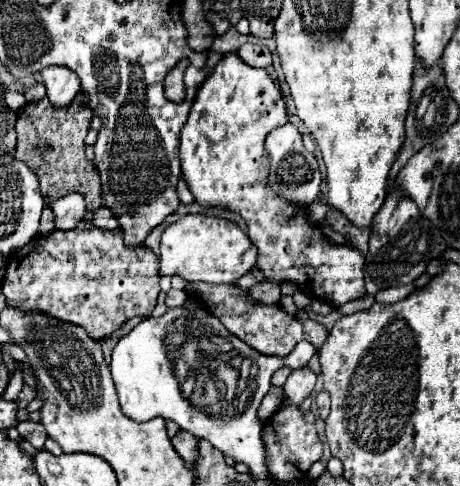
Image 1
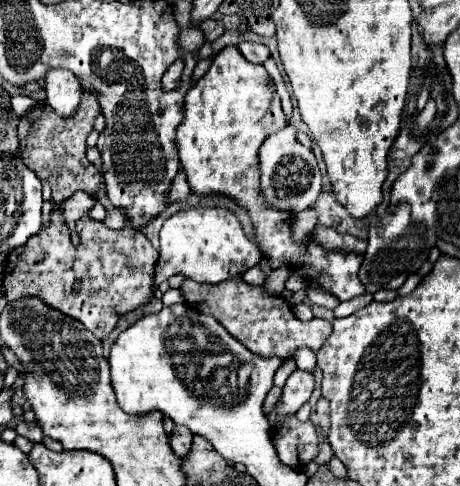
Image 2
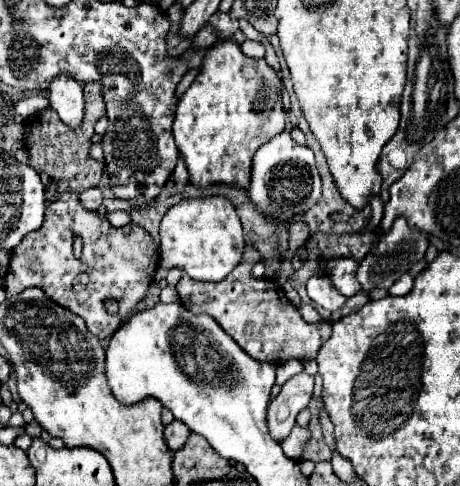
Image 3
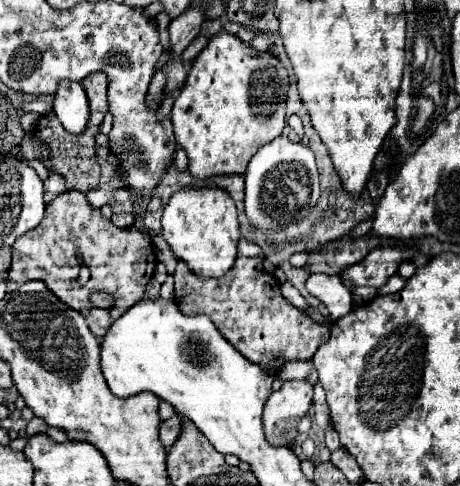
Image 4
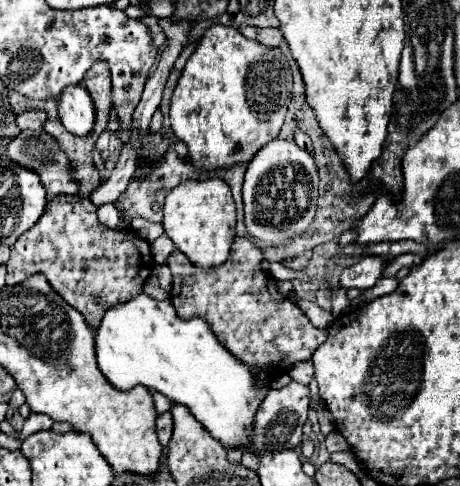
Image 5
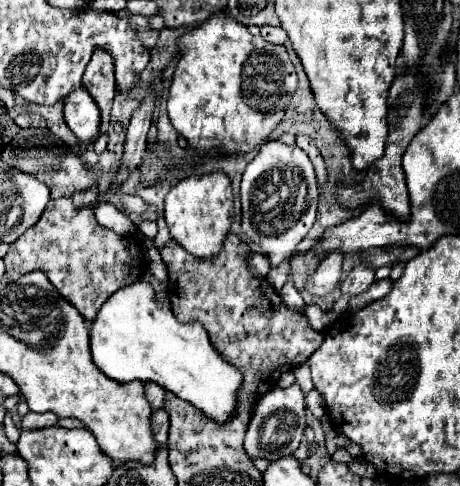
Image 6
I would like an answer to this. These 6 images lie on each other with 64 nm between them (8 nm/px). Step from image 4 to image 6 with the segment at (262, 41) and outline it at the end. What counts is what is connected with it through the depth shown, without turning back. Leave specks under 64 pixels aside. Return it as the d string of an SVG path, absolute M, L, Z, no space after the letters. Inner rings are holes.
M262 26L260 36L268 42L276 42L276 44L284 44L288 40L288 32L282 26Z

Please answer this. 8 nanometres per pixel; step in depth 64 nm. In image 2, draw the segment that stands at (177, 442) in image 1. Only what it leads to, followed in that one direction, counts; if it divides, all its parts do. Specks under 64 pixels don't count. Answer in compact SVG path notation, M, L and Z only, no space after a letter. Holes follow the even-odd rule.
M174 426L172 434L170 434L170 446L176 452L176 456L186 456L190 442L192 442L192 432L184 426Z

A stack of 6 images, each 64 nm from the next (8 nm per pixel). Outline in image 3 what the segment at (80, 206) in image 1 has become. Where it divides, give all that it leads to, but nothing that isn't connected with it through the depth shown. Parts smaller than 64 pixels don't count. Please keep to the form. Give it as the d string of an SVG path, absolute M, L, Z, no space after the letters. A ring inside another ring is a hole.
M96 186L96 188L90 188L88 192L82 192L82 194L80 194L80 200L82 200L84 208L88 208L88 210L98 210L98 208L102 206L102 202L104 202L104 196L102 196L100 188Z

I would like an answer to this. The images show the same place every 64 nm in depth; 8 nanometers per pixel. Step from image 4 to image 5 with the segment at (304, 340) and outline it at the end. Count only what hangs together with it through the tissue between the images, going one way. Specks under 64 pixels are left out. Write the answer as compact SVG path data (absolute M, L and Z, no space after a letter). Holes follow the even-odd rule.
M240 236L234 238L228 260L214 268L200 268L176 250L168 256L174 276L170 298L182 320L194 316L204 318L218 342L250 368L256 382L260 386L272 386L286 370L296 362L308 360L326 342L326 330L314 328L294 302L278 294L272 274L262 272L258 266L262 258L260 248Z

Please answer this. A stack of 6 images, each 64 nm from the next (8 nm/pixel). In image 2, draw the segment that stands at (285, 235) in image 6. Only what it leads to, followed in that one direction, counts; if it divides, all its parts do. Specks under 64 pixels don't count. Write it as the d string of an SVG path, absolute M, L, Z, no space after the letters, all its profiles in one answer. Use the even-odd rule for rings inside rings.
M290 124L264 140L258 158L260 158L260 196L270 206L296 216L316 202L322 188L316 158L310 148L304 148L296 140L296 130Z

